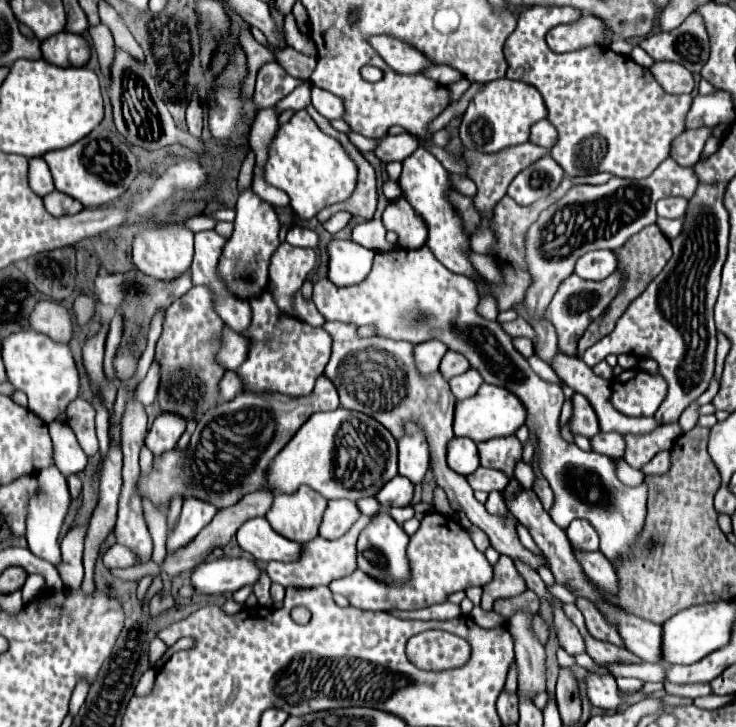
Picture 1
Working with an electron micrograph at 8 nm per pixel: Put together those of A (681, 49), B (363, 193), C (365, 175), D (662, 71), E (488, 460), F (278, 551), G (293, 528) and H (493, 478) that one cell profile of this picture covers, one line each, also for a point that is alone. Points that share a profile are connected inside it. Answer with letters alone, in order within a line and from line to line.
A
B C
D
E
F
G
H

